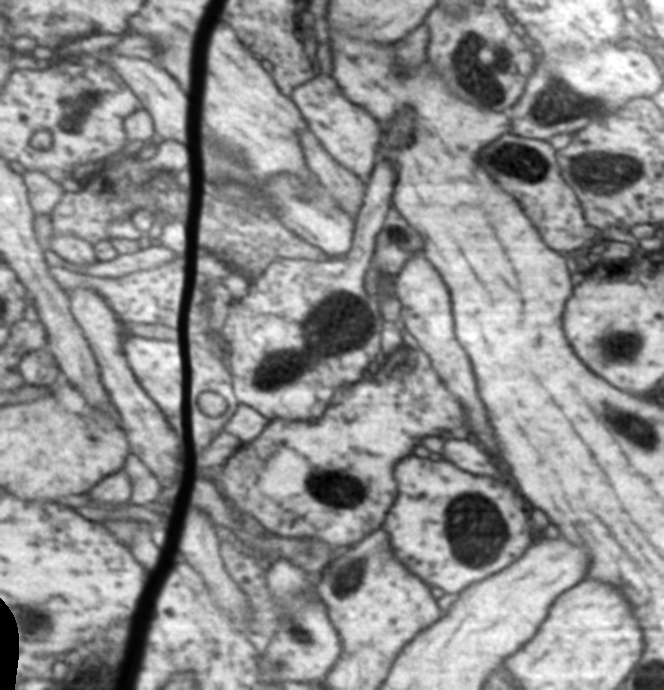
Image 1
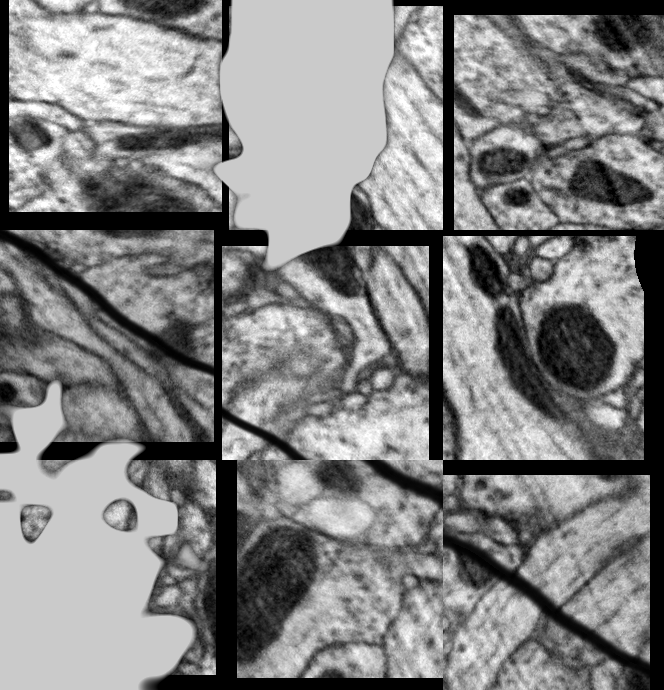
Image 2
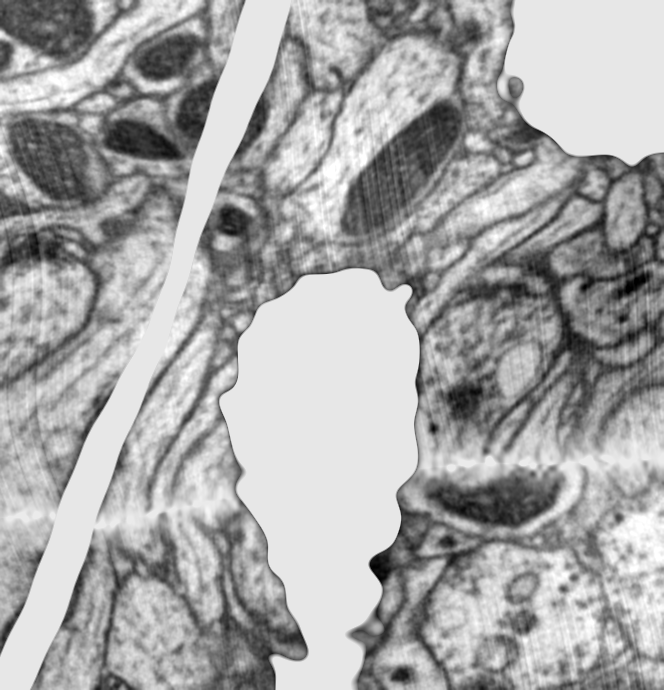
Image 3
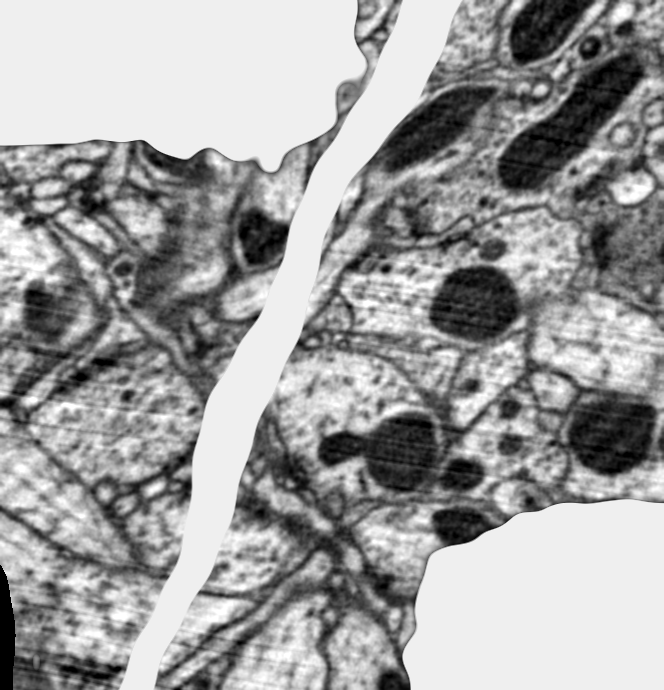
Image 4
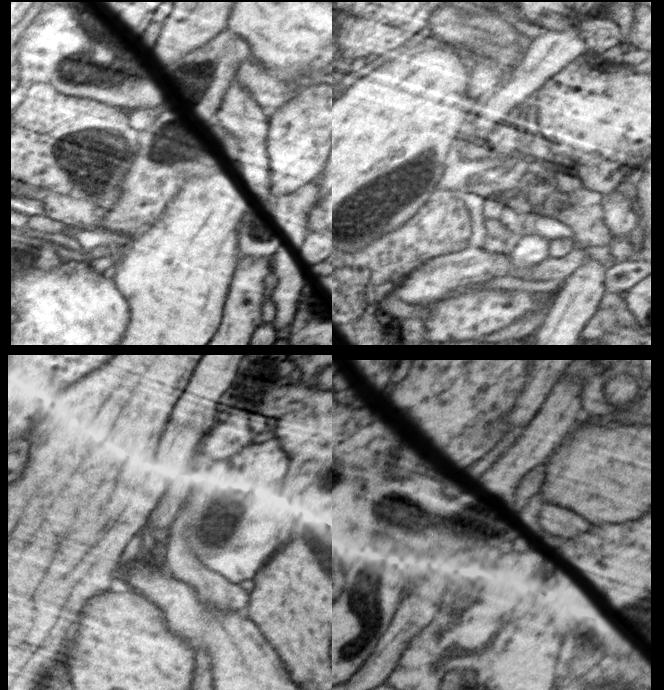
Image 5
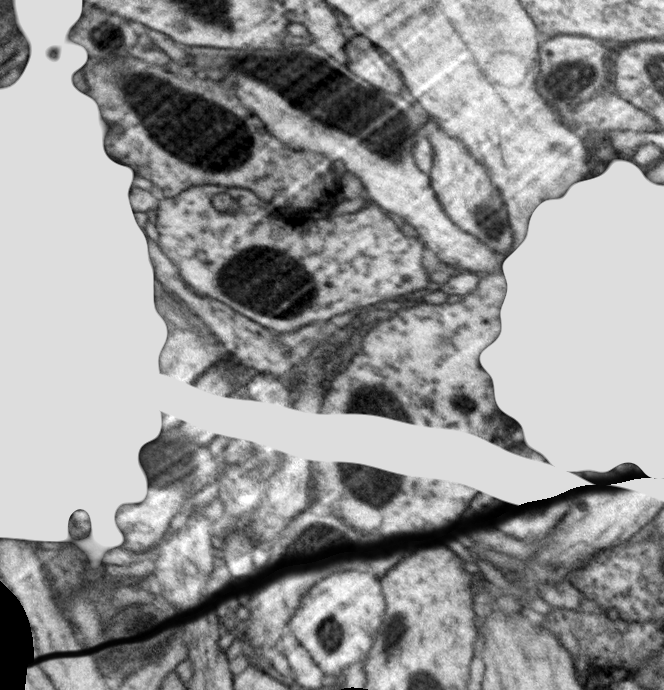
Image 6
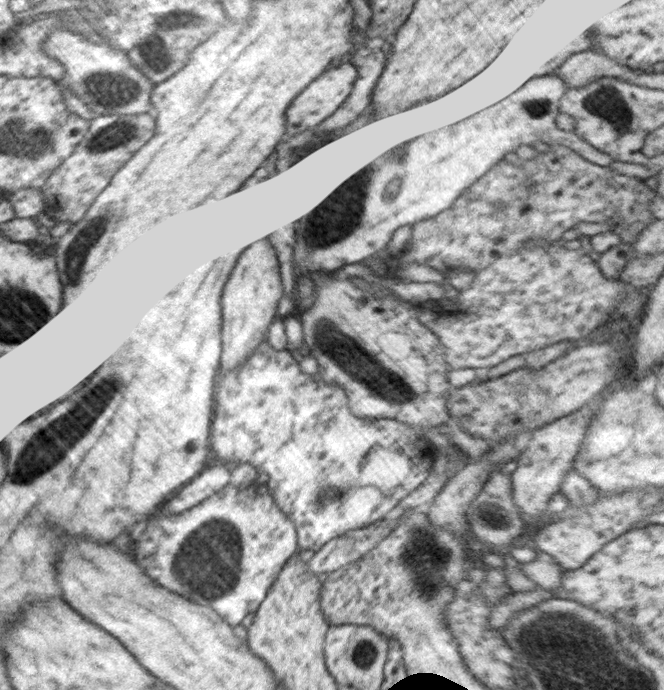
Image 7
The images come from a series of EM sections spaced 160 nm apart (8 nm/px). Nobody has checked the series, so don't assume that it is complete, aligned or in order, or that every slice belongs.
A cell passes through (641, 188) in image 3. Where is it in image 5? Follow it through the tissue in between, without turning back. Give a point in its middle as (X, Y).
(578, 300)

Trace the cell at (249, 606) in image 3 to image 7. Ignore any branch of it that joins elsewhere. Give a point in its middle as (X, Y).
(288, 622)

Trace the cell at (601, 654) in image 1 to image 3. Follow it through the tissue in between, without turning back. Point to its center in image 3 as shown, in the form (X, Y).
(152, 642)

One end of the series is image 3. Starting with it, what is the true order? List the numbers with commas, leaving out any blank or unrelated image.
3, 5, 1, 7, 2, 6, 4

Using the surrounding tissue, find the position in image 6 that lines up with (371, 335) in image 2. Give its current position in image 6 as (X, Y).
(441, 243)

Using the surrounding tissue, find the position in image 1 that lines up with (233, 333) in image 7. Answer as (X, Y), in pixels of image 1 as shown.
(447, 322)

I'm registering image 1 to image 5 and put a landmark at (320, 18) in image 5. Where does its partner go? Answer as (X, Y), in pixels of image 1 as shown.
(330, 13)

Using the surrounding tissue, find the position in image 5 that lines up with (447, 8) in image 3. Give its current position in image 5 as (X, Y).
(440, 54)

